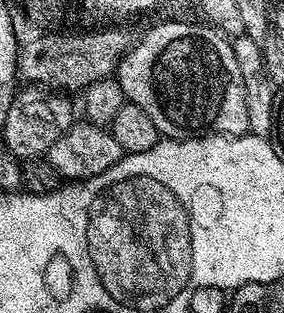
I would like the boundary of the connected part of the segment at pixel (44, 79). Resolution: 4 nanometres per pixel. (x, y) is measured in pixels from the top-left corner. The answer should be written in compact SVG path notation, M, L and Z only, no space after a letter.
M107 28L73 35L47 33L33 38L18 52L18 76L31 85L68 92L75 89L83 91L97 80L110 78L116 72L118 62L132 48L133 38L125 31Z

